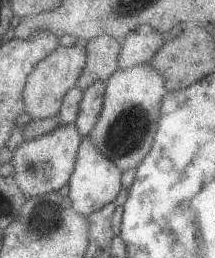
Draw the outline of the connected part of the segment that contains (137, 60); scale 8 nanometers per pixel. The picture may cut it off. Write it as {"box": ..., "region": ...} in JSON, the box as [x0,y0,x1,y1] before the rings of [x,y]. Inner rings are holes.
{"box":[118,25,167,69],"region":[[[151,25],[136,26],[121,40],[121,56],[118,57],[119,69],[149,63],[167,39],[167,35],[158,33],[158,30]]]}

